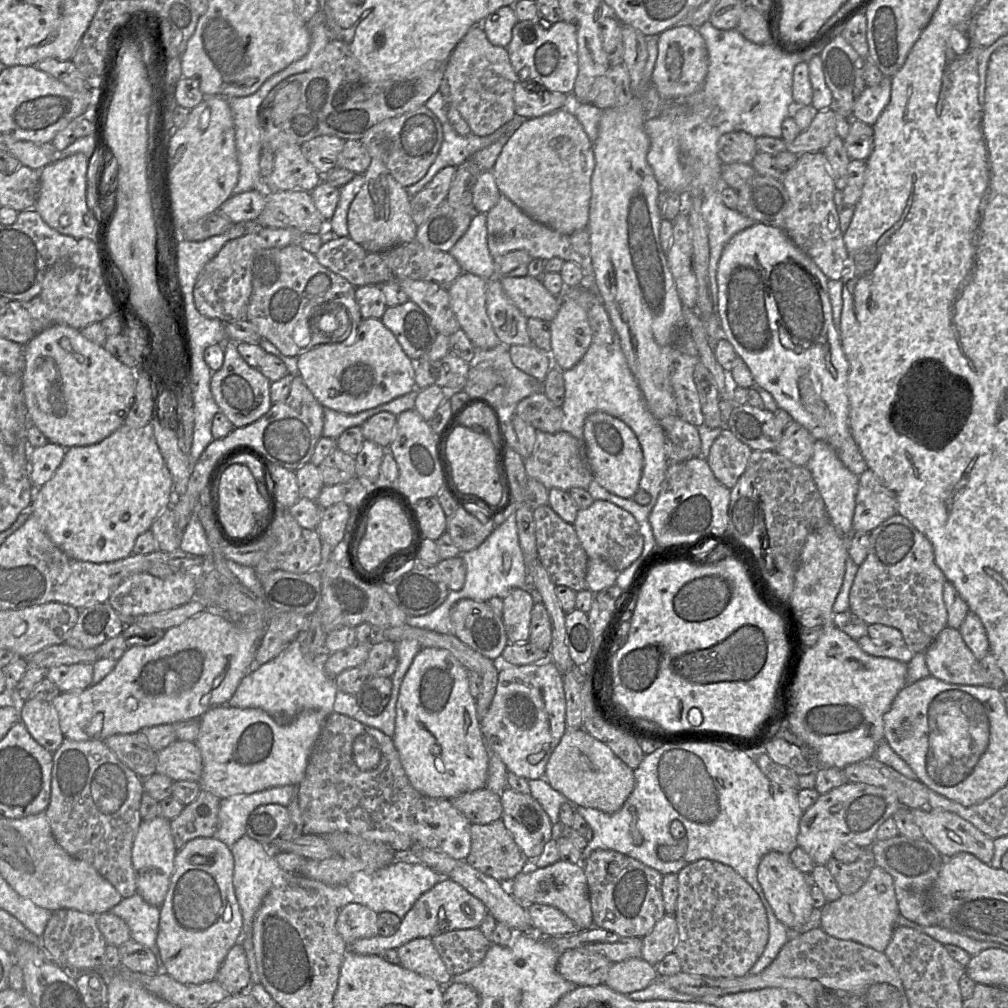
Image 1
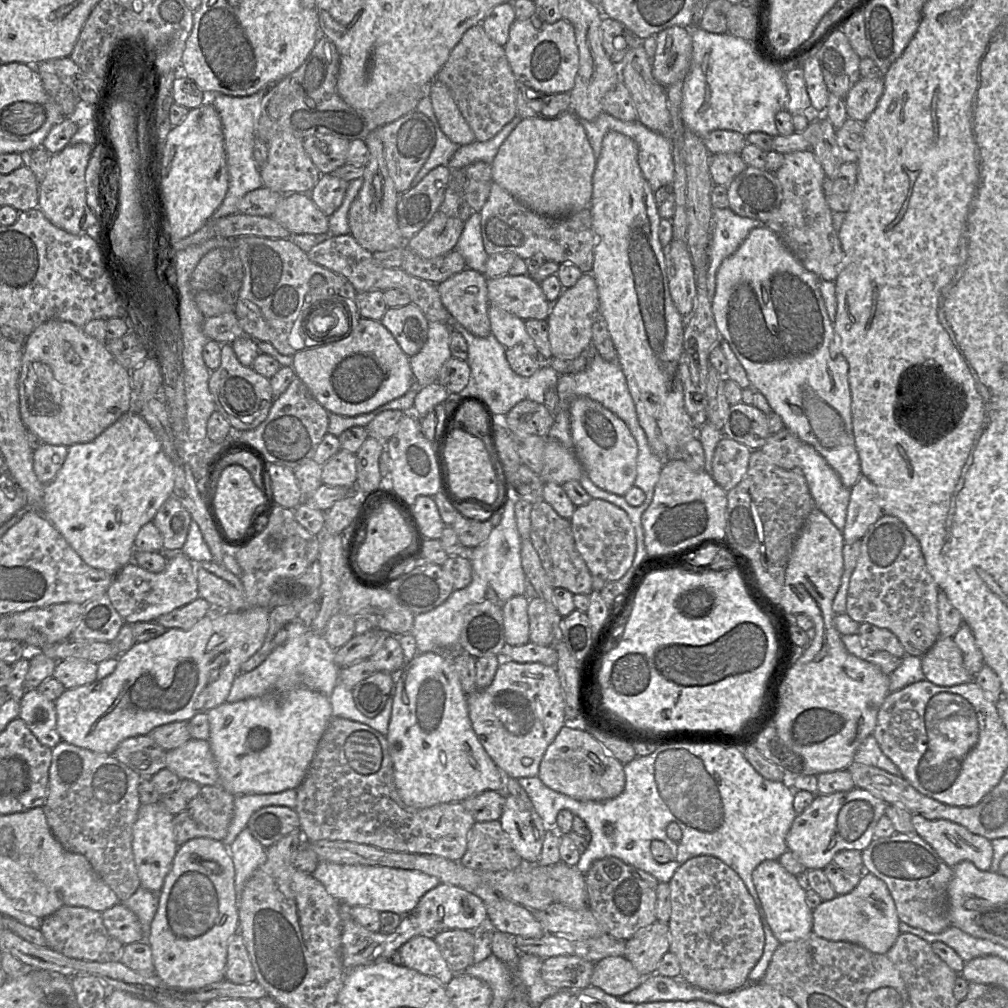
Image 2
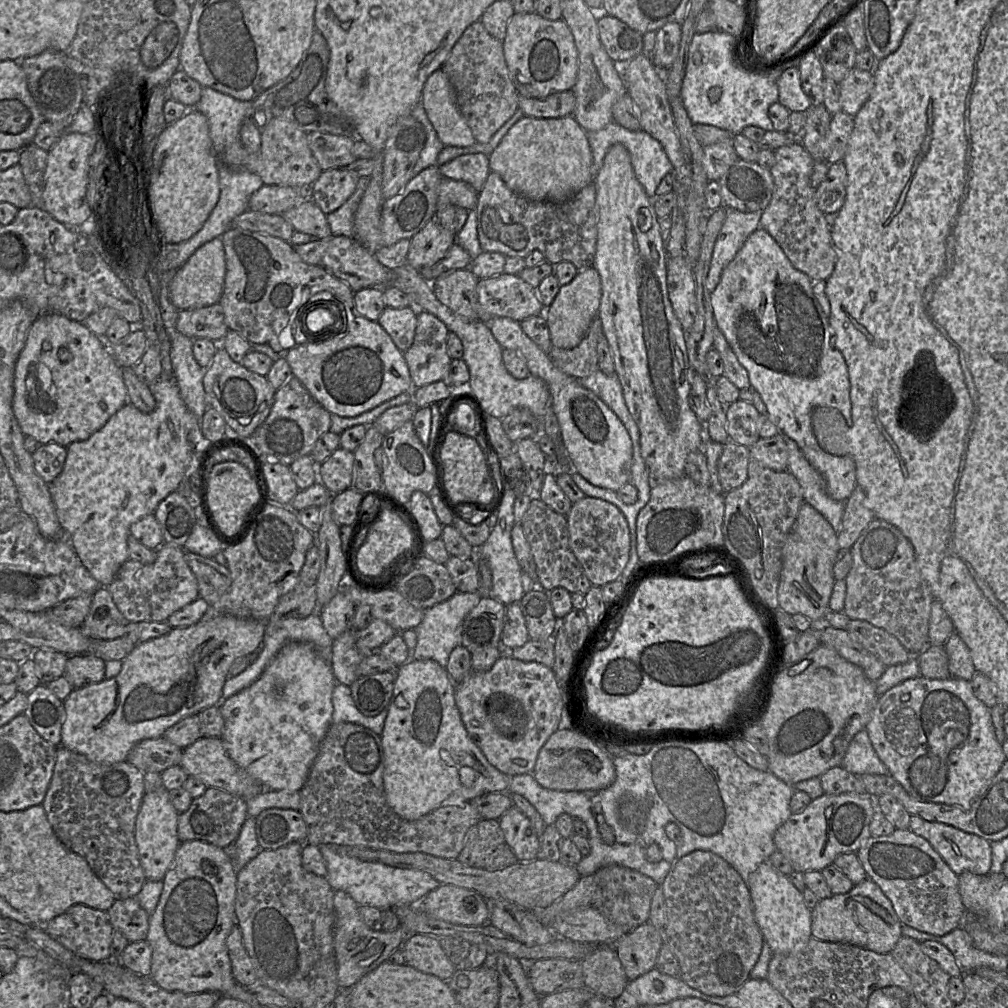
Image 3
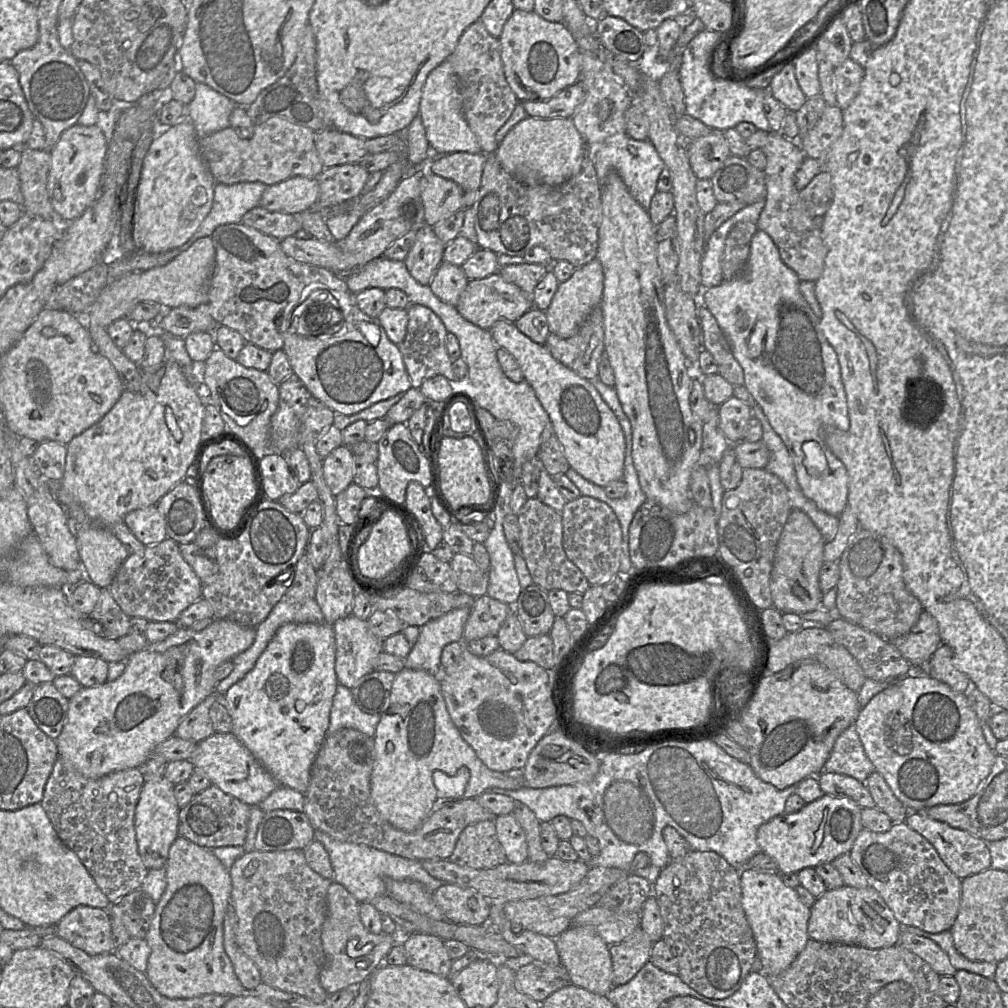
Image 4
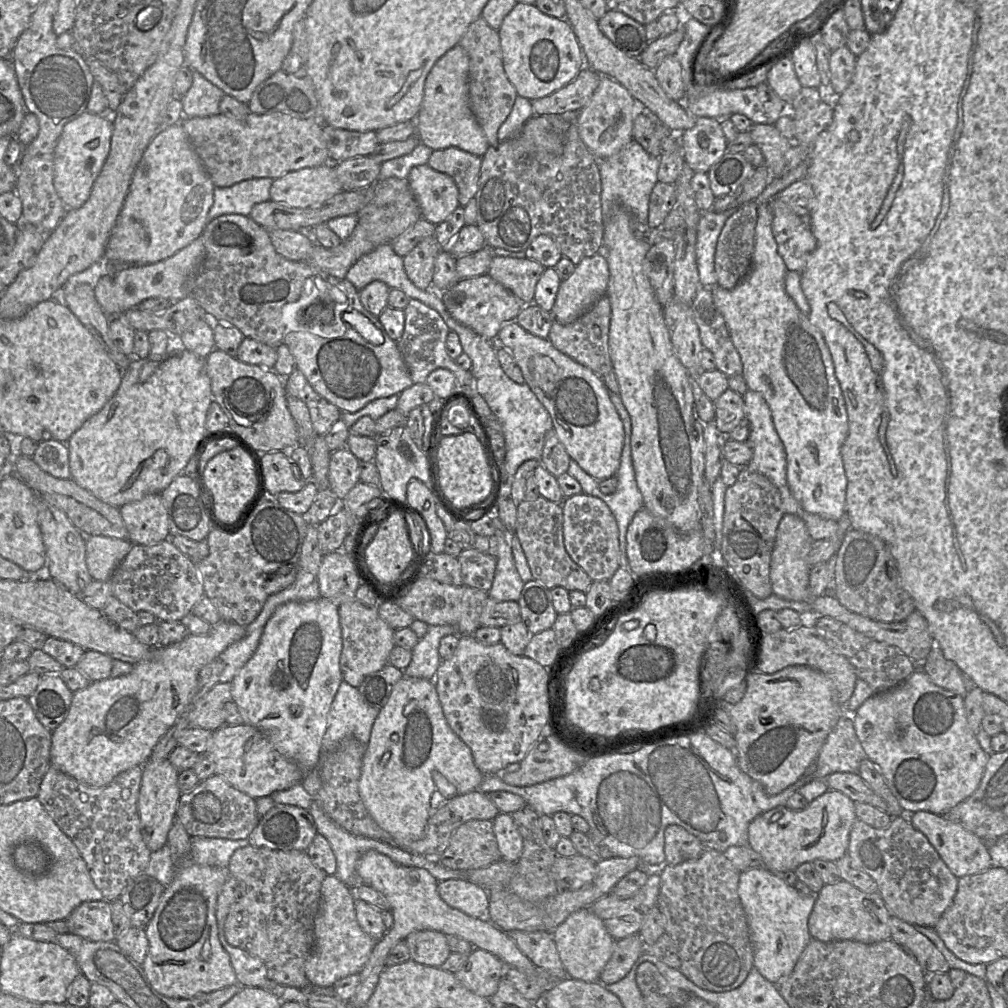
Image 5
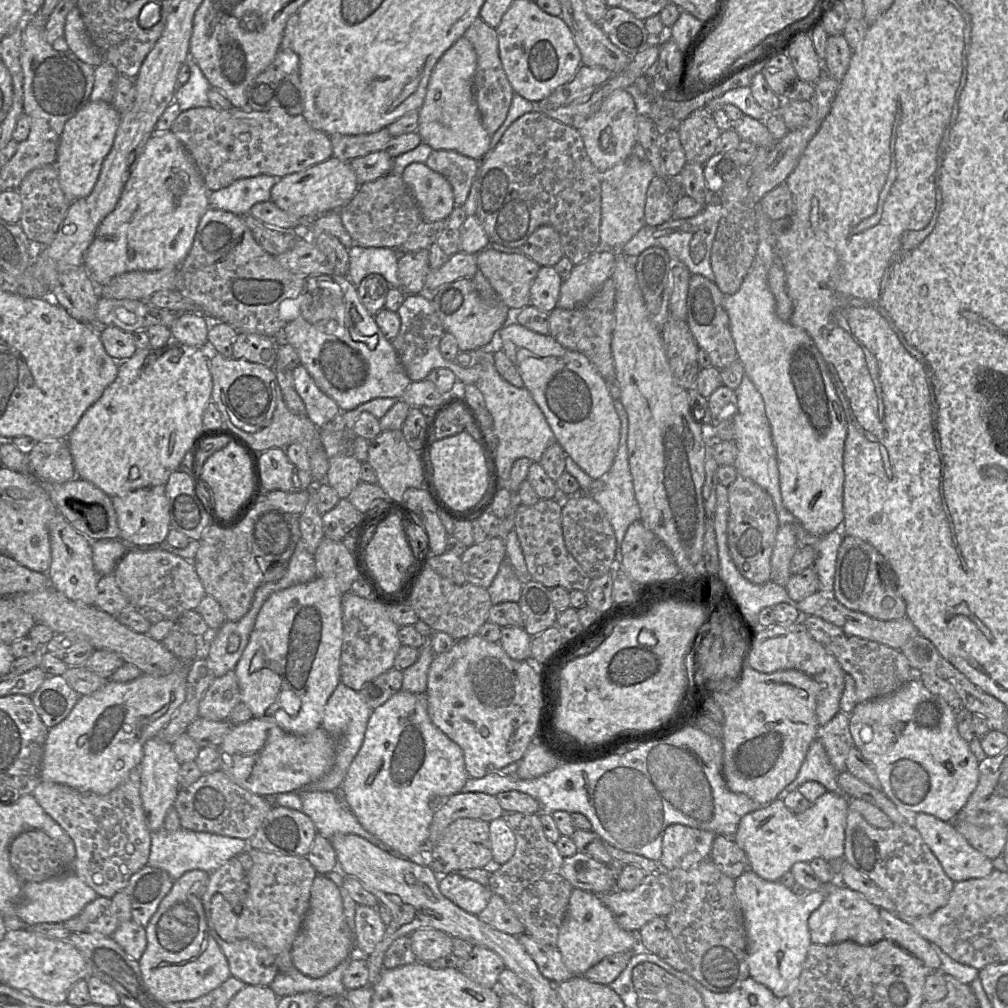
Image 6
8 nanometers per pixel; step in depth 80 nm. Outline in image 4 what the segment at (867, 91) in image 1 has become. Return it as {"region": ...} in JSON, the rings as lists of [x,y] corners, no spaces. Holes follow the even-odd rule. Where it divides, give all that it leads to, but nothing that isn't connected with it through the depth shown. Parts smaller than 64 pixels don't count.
{"region":[[[848,58],[834,68],[835,94],[837,106],[845,110],[859,92],[865,71],[864,68]]]}

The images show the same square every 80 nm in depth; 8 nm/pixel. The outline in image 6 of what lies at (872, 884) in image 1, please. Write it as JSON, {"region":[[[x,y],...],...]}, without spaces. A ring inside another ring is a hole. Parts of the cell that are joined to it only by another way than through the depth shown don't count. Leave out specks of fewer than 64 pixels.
{"region":[[[839,882],[828,888],[823,903],[808,919],[811,942],[828,945],[852,941],[859,945],[871,945],[884,939],[880,921],[880,908],[870,903],[862,894]]]}

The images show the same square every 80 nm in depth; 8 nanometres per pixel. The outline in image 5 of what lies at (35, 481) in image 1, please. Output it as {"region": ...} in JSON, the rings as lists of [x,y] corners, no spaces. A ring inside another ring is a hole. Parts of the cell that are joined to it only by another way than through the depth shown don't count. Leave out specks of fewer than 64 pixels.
{"region":[[[46,440],[38,443],[31,457],[41,470],[59,479],[70,479],[69,449],[66,442]]]}

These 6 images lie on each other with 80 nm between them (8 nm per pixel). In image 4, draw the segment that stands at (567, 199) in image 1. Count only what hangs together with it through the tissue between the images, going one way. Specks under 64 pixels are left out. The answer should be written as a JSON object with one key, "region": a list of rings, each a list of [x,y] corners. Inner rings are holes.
{"region":[[[526,117],[512,127],[493,156],[503,169],[523,183],[558,186],[579,173],[586,142],[572,118]]]}

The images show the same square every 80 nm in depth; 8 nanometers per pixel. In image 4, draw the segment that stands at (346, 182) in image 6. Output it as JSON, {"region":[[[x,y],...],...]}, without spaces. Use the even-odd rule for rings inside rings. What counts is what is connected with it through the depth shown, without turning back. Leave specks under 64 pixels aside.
{"region":[[[297,176],[268,186],[259,206],[272,212],[298,214],[315,208],[318,196],[316,179]]]}

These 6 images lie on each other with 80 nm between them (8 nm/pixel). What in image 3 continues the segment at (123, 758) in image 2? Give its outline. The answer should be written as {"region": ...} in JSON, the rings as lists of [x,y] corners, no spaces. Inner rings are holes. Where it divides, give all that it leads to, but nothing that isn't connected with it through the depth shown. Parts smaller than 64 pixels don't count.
{"region":[[[163,737],[145,739],[130,750],[126,762],[142,773],[161,773],[171,766],[179,765],[182,753],[183,749]]]}

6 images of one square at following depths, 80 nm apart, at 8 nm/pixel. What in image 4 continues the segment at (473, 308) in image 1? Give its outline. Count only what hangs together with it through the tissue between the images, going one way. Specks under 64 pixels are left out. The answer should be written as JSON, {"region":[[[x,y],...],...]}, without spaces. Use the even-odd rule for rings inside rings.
{"region":[[[442,262],[430,281],[430,288],[444,303],[456,307],[468,282],[460,266]]]}

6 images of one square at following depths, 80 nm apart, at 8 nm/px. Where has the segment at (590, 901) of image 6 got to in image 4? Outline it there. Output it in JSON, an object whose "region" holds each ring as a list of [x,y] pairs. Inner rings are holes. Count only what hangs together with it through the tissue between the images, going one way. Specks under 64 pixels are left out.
{"region":[[[572,925],[555,939],[555,943],[571,984],[604,996],[614,987],[610,947],[592,927]]]}

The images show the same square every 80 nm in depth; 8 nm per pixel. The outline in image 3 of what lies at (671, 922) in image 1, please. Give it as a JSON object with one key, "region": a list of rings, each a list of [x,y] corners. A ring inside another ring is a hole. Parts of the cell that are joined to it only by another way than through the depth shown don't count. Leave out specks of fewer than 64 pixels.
{"region":[[[646,922],[627,932],[613,945],[629,981],[655,968],[664,942],[663,930]]]}

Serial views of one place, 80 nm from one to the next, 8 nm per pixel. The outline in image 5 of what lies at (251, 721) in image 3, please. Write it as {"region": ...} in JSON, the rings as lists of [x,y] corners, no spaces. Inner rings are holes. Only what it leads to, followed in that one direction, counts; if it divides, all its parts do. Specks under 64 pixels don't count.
{"region":[[[322,597],[280,605],[267,621],[255,653],[231,682],[232,699],[243,717],[243,724],[251,725],[266,735],[274,749],[297,763],[304,775],[321,761],[328,714],[343,681],[340,668],[343,640],[338,608]]]}

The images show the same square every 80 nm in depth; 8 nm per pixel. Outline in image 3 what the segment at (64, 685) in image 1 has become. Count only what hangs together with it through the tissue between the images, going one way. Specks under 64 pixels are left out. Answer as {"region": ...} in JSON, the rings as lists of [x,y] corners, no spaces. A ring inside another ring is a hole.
{"region":[[[70,655],[63,677],[74,688],[82,688],[105,679],[105,662],[93,655]]]}

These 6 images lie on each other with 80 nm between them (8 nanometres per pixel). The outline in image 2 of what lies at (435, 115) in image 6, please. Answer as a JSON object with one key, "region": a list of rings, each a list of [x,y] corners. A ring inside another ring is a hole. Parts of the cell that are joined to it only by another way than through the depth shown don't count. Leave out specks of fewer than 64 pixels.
{"region":[[[435,79],[428,86],[428,96],[441,130],[452,142],[463,146],[475,141],[473,131],[444,83]]]}

